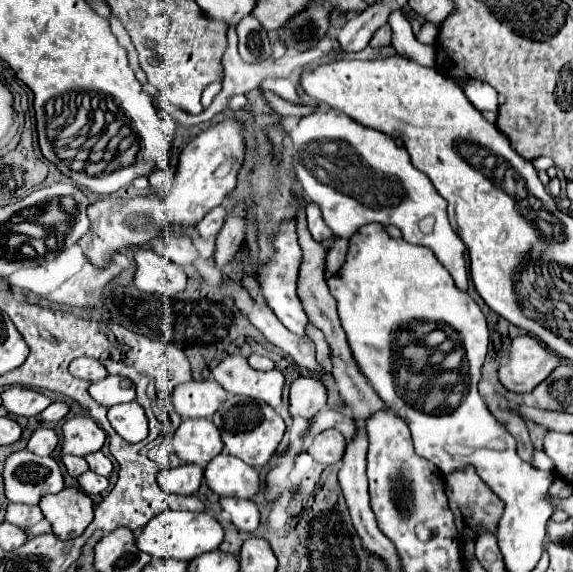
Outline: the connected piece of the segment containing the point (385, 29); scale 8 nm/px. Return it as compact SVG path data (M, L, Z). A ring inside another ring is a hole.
M385 24L385 26L381 26L381 28L373 34L369 46L379 48L379 46L389 46L389 44L391 44L391 26Z

